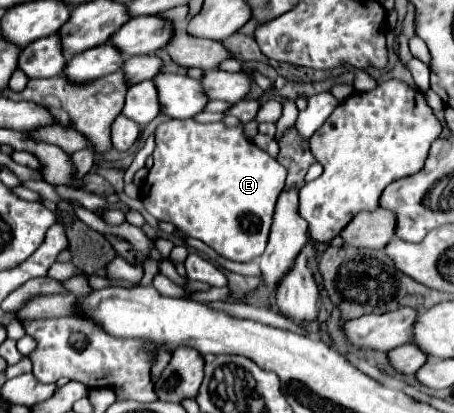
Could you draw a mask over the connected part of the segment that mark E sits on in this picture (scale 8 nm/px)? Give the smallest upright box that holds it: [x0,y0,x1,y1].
[141,120,285,262]

